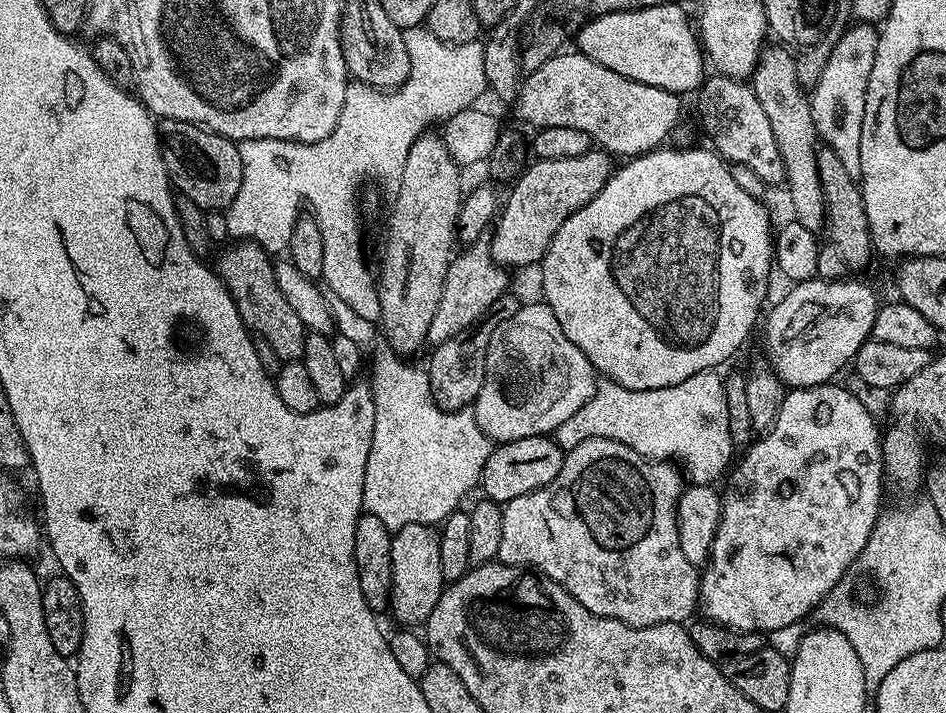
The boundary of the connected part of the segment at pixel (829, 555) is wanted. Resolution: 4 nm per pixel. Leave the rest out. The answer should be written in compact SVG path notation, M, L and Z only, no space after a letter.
M829 382L819 384L813 388L793 388L785 391L782 410L778 410L778 418L771 428L759 438L753 439L750 447L743 453L744 456L731 469L732 485L723 489L720 506L720 525L712 543L712 558L703 569L700 577L699 611L703 619L723 624L733 632L763 632L765 634L778 630L784 624L800 624L808 612L808 608L815 609L818 602L823 601L826 594L831 593L834 586L841 583L840 576L848 572L848 560L855 561L864 548L865 539L872 533L875 520L880 517L882 503L880 504L880 480L882 481L882 457L880 454L881 429L875 428L872 413L867 412L849 392L847 387L839 383Z

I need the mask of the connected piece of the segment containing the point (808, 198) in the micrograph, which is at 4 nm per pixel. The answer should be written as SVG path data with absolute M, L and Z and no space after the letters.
M776 42L776 45L765 47L761 52L756 69L752 71L750 85L757 95L758 103L770 120L774 140L777 142L782 164L784 166L784 180L788 184L788 200L792 203L791 215L806 230L819 233L825 227L824 195L822 182L818 178L818 158L816 149L818 137L811 116L809 97L805 87L800 83L796 74L796 56L788 53L785 45Z

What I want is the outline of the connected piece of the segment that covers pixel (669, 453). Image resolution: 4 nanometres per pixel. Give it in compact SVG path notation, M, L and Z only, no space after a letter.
M712 370L699 372L686 378L686 382L678 382L678 386L662 390L626 390L613 380L601 379L590 402L556 428L554 439L567 450L590 438L610 438L638 450L648 460L679 462L692 484L715 485L716 479L729 471L734 454L725 423L724 385L716 375Z

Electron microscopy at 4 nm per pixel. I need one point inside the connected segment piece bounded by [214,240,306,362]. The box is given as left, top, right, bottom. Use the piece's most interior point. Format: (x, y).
(248, 271)

